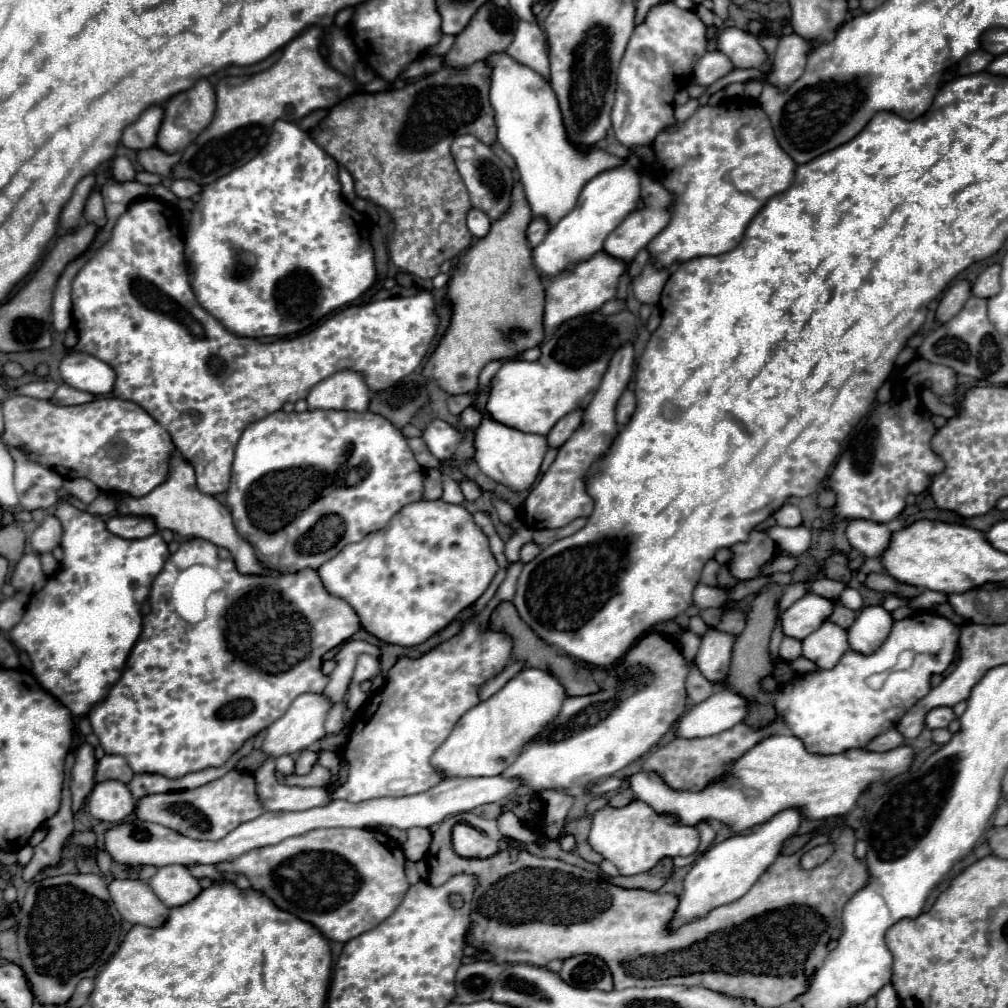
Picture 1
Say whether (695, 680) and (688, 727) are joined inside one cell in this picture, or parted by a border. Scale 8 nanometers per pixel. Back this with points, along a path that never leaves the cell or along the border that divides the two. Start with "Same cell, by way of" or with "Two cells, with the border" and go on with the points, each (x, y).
Two cells, with the border (691, 705), (697, 705), (698, 703), (705, 702), (707, 698), (710, 698), (716, 692), (717, 688)

